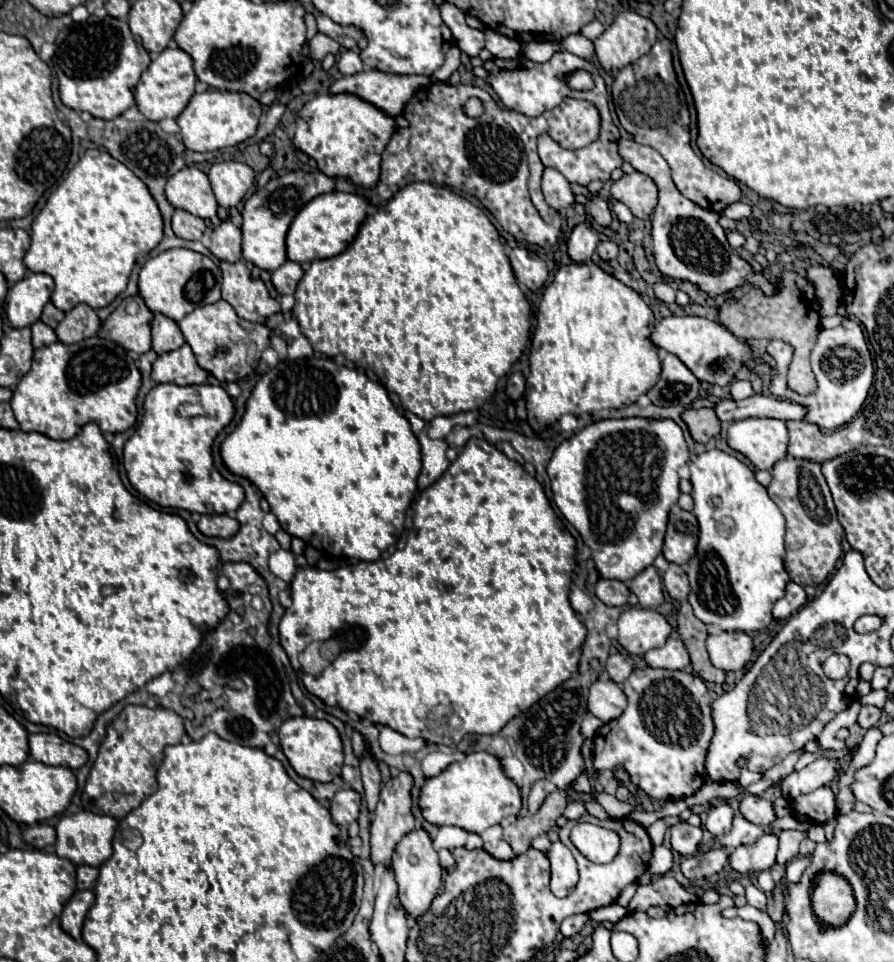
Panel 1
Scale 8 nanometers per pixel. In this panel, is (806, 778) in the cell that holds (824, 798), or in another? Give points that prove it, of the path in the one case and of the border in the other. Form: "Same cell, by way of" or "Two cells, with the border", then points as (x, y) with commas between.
Two cells, with the border (792, 802), (796, 798), (798, 798), (798, 796), (809, 794), (810, 792), (813, 792), (814, 790), (821, 788), (822, 786), (827, 786)

